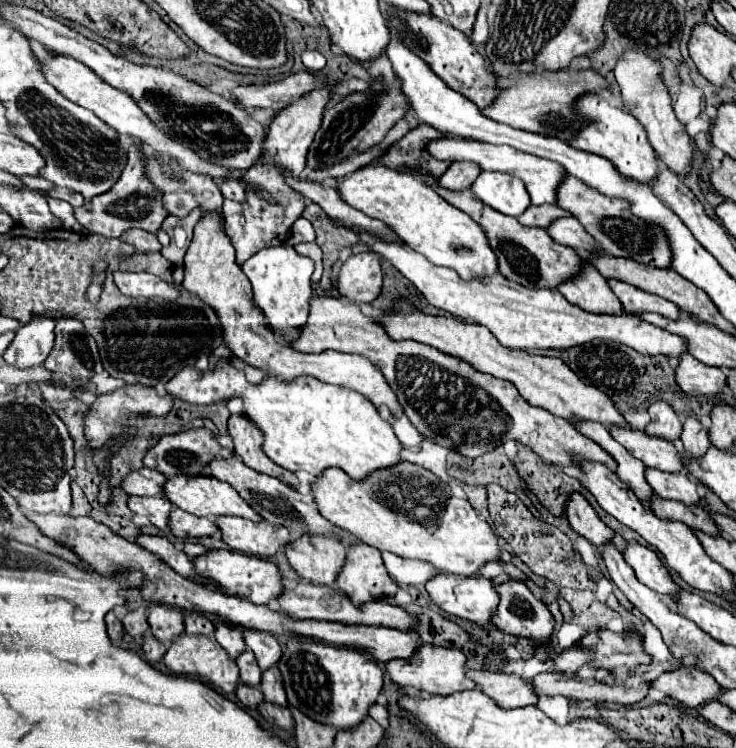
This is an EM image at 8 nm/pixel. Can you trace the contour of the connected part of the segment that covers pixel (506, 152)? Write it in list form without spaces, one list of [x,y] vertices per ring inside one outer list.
[[[445,137],[445,139],[439,139],[439,141],[431,141],[427,151],[439,161],[445,161],[445,159],[451,159],[451,161],[473,161],[473,163],[481,165],[481,169],[485,169],[485,171],[501,171],[501,173],[509,173],[509,175],[519,177],[525,183],[533,205],[555,203],[557,201],[557,189],[559,189],[563,177],[567,177],[567,171],[561,165],[557,165],[555,161],[539,159],[535,155],[517,151],[517,149],[513,149],[509,145],[491,145],[491,143],[473,141],[473,139],[465,139],[463,141],[463,137]]]

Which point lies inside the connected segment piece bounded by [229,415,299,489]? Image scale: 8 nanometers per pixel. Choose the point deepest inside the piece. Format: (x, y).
(247, 438)

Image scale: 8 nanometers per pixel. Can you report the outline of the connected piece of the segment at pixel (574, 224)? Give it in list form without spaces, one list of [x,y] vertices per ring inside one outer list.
[[[563,217],[563,219],[557,219],[553,221],[549,227],[547,227],[547,233],[561,245],[569,245],[573,249],[585,249],[593,255],[599,255],[603,249],[597,247],[595,239],[583,229],[583,225],[575,219],[575,217]]]

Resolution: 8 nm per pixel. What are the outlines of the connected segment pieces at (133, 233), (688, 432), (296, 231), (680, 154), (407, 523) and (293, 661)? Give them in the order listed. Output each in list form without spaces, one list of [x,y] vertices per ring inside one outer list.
[[[129,229],[121,235],[123,241],[129,241],[139,251],[161,251],[161,243],[157,241],[157,235],[147,233],[143,229]]]
[[[685,417],[683,419],[683,431],[681,431],[681,441],[683,447],[689,455],[701,457],[701,453],[705,453],[709,449],[709,437],[707,431],[701,427],[699,419],[695,417]]]
[[[299,217],[299,219],[291,225],[287,243],[289,243],[289,245],[299,245],[299,243],[311,243],[311,241],[315,241],[313,225],[311,225],[305,217]]]
[[[629,49],[617,61],[615,79],[617,79],[619,89],[623,93],[625,107],[645,127],[649,143],[657,151],[661,161],[675,175],[687,177],[691,173],[693,147],[691,147],[691,139],[689,139],[689,135],[685,131],[685,125],[673,113],[673,103],[671,103],[669,91],[667,91],[667,87],[663,83],[663,67],[661,67],[661,63],[651,59],[647,53],[641,53],[637,49]]]
[[[399,461],[389,469],[377,469],[365,481],[353,481],[343,469],[331,467],[311,483],[311,491],[327,521],[379,551],[427,561],[465,577],[475,575],[487,561],[499,559],[501,547],[487,521],[479,519],[467,499],[455,497],[447,483],[415,463]]]
[[[299,635],[287,639],[277,667],[283,675],[289,703],[307,717],[335,729],[353,729],[359,725],[383,687],[383,669],[371,661],[369,653],[331,647]]]

